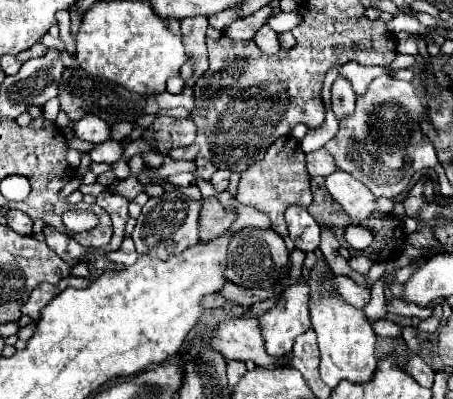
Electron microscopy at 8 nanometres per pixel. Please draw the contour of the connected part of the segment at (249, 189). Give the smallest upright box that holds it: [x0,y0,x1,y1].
[237,134,313,238]

